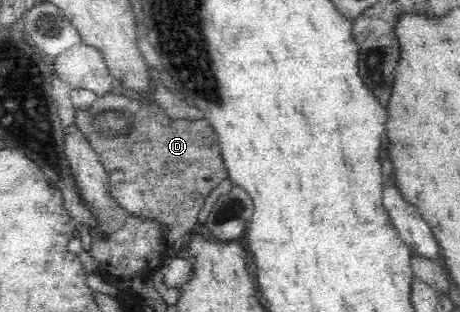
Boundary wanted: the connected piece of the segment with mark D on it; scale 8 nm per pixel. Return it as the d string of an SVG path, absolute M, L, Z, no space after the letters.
M119 92L97 96L91 106L76 110L74 125L85 135L111 177L110 192L118 204L138 219L157 220L169 234L169 244L176 248L193 229L209 193L228 179L225 161L211 124L205 119L180 118L171 121L152 98L142 101L134 94Z

